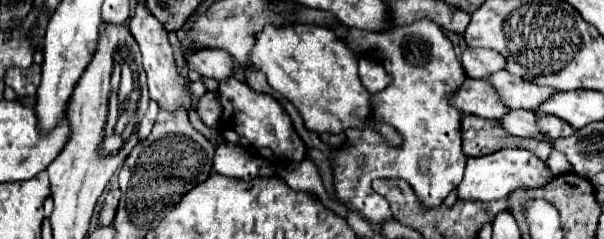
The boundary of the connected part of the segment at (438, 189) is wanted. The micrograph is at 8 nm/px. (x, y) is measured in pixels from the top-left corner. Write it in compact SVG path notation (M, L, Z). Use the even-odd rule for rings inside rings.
M416 21L412 25L394 27L390 31L384 31L384 33L368 33L368 31L352 29L346 45L356 55L370 55L370 47L378 47L378 51L382 53L380 63L388 69L388 73L394 77L394 81L392 81L390 89L384 89L372 97L374 121L382 119L388 125L392 125L394 129L398 129L400 135L404 137L404 143L402 143L402 147L392 149L388 145L382 145L382 137L370 127L348 129L346 131L346 145L330 155L336 199L340 203L350 201L356 207L356 211L360 211L372 223L384 223L386 219L392 217L388 211L388 201L384 201L384 197L374 193L370 183L372 183L372 179L378 179L378 177L400 177L412 185L414 193L418 195L418 199L424 207L438 207L444 201L444 197L454 187L460 185L462 175L464 175L464 167L466 167L466 159L468 159L462 151L462 135L460 135L462 111L450 105L450 97L458 91L458 87L466 79L464 67L458 61L452 43L446 39L446 35L442 33L442 29L438 25L432 25L432 21Z

